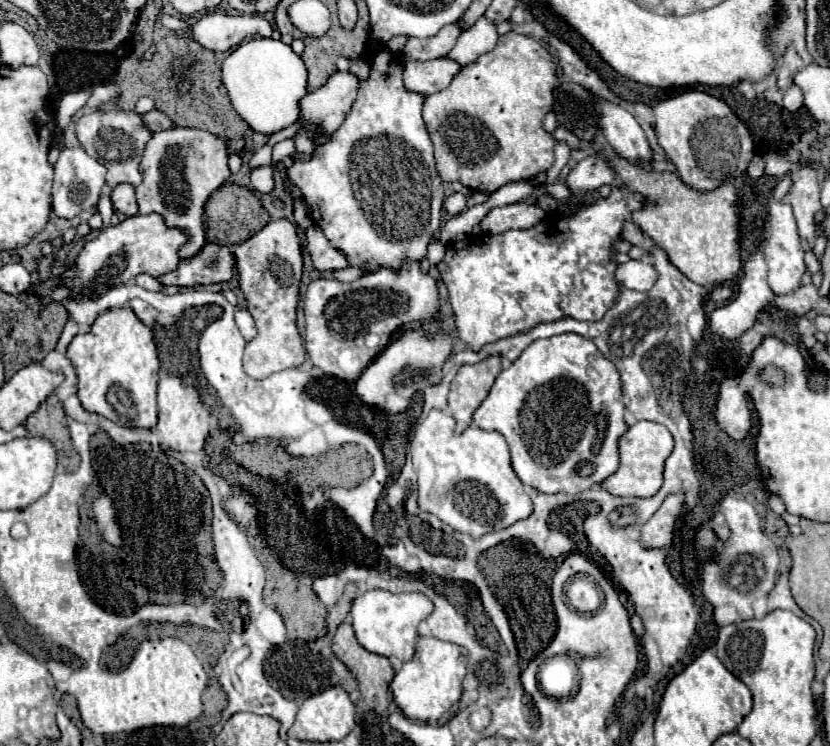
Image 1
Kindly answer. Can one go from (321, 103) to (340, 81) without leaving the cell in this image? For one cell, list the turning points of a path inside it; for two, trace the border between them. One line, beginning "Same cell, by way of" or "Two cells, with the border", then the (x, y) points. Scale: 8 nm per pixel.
Same cell, by way of (333, 92)

